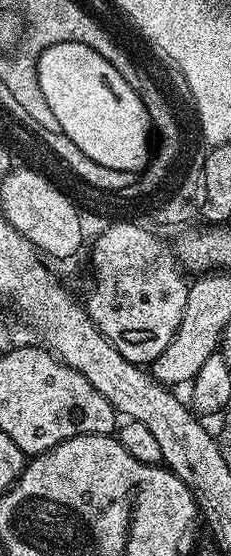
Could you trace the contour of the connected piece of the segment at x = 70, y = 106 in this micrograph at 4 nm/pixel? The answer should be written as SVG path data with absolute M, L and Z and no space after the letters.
M69 39L41 54L35 62L35 74L42 104L63 121L65 133L93 163L130 175L146 168L153 153L153 129L147 108L110 56L93 51L86 40Z

